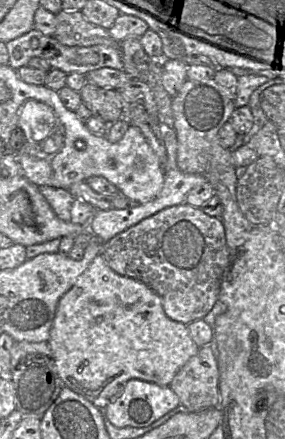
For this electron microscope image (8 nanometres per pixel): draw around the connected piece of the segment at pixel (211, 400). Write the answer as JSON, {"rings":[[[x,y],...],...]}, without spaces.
{"rings":[[[207,344],[199,348],[176,373],[169,387],[189,412],[220,405],[219,370],[215,348]]]}

